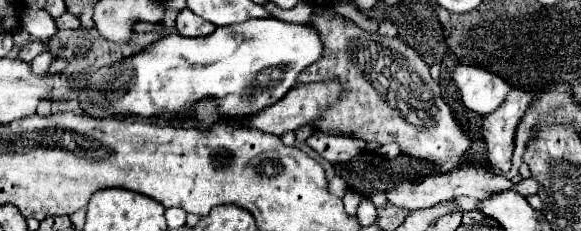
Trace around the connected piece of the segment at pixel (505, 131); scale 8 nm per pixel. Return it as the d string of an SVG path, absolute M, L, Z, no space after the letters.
M514 88L498 110L482 118L480 130L482 140L488 148L488 162L492 168L500 172L510 170L516 128L536 96L538 92L522 92Z

